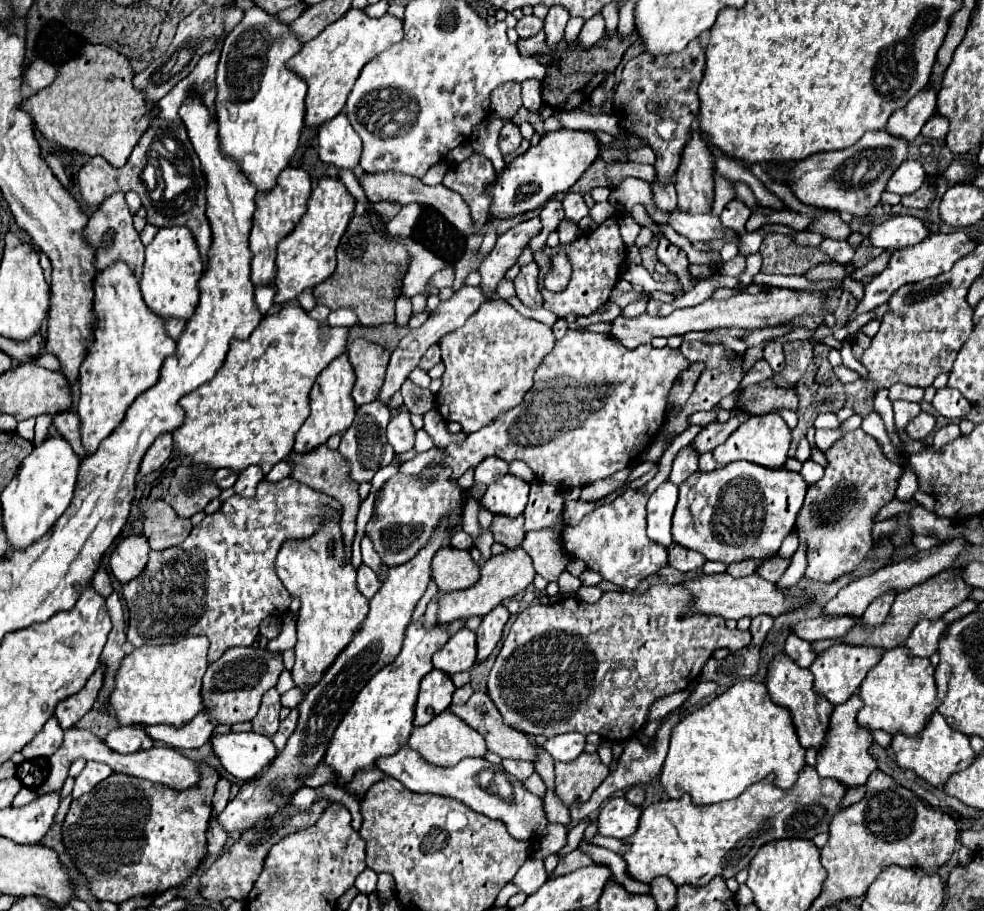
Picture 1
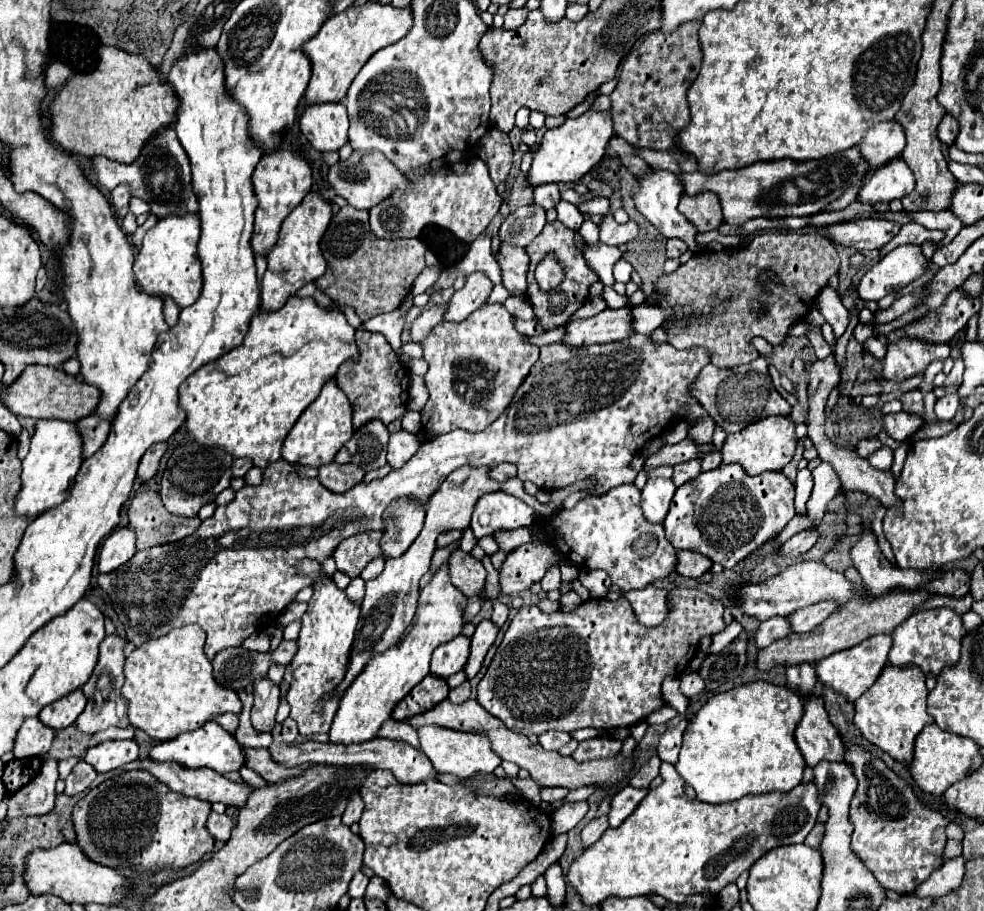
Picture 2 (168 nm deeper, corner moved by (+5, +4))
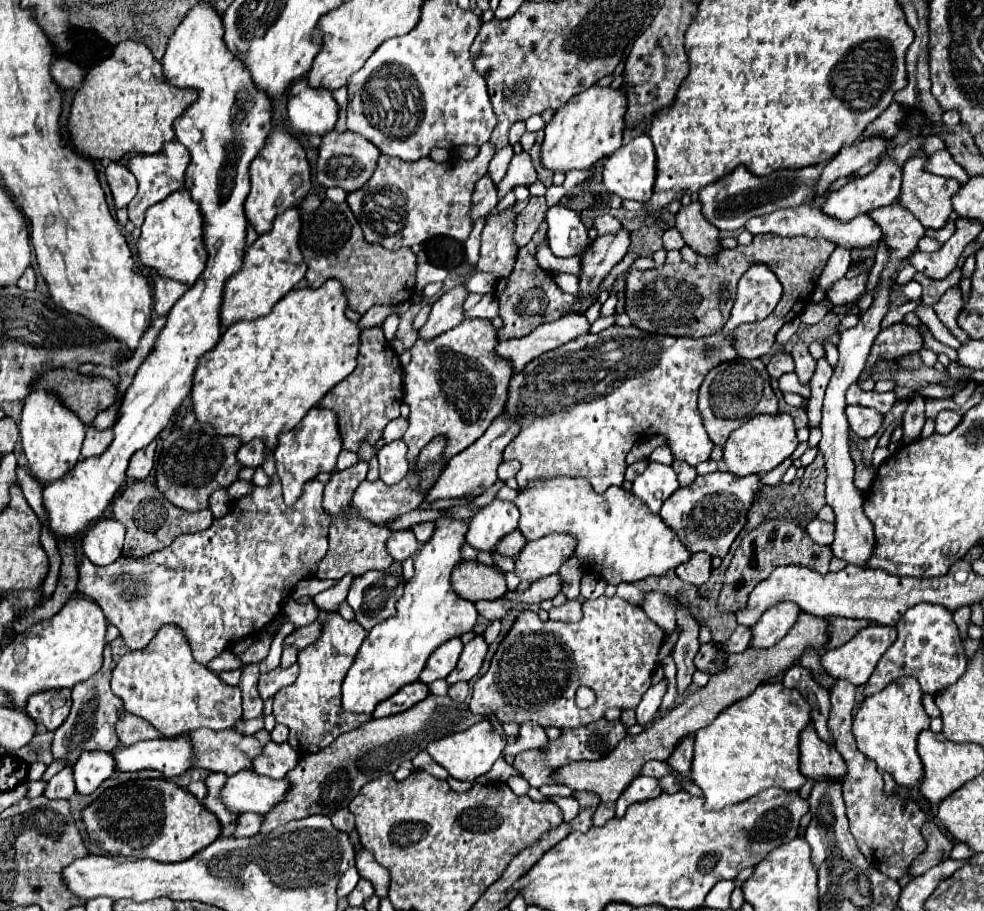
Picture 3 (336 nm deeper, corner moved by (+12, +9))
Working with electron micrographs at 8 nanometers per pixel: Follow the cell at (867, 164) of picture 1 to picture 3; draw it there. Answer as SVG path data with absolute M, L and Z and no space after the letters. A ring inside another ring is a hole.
M812 165L812 169L782 169L770 173L768 177L756 177L748 173L748 169L736 167L722 181L716 181L700 191L700 201L710 203L710 213L704 213L704 217L720 231L736 231L742 229L744 223L756 215L772 213L776 209L786 209L792 205L802 205L804 201L808 201L808 185L812 185L812 181L820 177L820 169L822 165Z

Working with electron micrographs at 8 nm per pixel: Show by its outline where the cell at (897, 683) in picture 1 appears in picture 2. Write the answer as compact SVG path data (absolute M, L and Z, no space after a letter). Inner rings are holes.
M887 664L875 680L875 686L871 686L865 694L861 694L859 700L855 700L853 722L871 744L875 744L883 752L889 752L891 758L909 764L913 758L913 742L917 734L933 722L925 704L927 692L925 674L923 670L919 670L919 666Z

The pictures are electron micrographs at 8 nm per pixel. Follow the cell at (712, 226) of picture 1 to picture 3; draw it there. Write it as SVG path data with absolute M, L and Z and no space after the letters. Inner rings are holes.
M640 135L632 139L628 145L622 145L614 155L604 159L604 171L602 171L602 183L608 193L616 193L622 199L634 199L634 201L648 201L652 195L652 181L656 179L656 155L654 145L648 135Z

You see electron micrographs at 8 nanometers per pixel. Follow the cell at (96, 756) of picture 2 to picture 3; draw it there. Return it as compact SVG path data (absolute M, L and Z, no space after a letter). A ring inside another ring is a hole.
M82 753L80 761L74 765L74 783L76 793L90 795L94 793L110 775L112 769L112 757L110 753Z

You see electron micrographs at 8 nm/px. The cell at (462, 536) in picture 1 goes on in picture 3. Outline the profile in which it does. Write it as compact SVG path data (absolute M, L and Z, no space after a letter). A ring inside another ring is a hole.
M418 523L418 525L412 525L410 529L414 531L418 543L426 543L434 533L434 523Z

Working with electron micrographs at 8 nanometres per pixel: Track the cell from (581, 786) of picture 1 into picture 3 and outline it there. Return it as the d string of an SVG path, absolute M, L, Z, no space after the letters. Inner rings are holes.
M598 719L592 721L588 725L580 725L574 729L562 729L562 735L556 741L548 741L542 751L531 749L516 755L514 759L514 767L521 773L522 777L530 783L530 786L540 788L542 785L550 783L550 773L574 763L574 761L596 761L600 757L606 757L608 753L614 751L614 747L618 745L620 739L624 739L628 735L626 727L620 723L620 719L616 721L608 721L608 719Z

